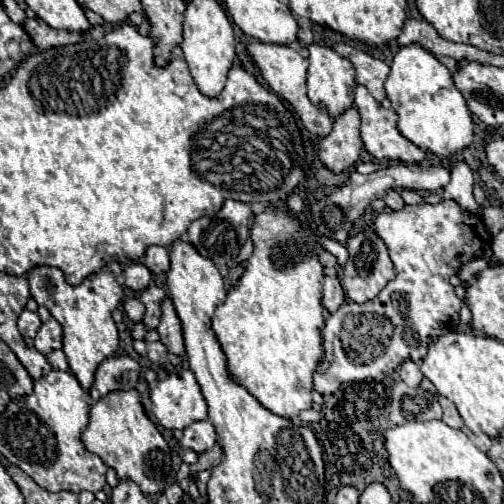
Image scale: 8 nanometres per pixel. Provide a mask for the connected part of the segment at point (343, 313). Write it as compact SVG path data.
M451 199L441 201L437 205L423 205L423 207L405 205L401 211L383 211L375 219L375 231L389 249L389 257L397 269L397 277L391 283L387 283L387 287L375 299L363 305L347 301L325 319L325 329L323 329L325 359L319 363L315 371L315 389L321 395L335 393L341 387L341 383L367 381L367 379L381 381L389 377L405 359L411 359L419 365L429 351L427 339L443 337L455 327L459 319L463 301L455 295L449 277L457 273L463 263L477 257L485 247L491 245L491 237L481 217L465 213Z

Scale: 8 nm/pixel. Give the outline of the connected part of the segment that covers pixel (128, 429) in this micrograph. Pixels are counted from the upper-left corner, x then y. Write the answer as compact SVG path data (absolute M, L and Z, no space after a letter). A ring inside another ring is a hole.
M117 391L101 397L89 413L89 425L81 435L85 449L103 459L103 463L115 469L117 477L129 479L139 485L145 495L155 495L165 489L171 475L171 453L163 435L145 415L137 391Z

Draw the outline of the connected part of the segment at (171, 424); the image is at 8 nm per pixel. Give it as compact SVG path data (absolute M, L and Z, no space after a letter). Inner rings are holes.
M189 369L169 373L149 393L151 415L165 429L185 429L193 421L207 419L207 403Z

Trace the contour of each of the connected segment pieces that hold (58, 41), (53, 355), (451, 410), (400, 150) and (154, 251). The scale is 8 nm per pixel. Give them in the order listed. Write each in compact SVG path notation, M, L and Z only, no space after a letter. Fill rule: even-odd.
M27 19L23 23L25 31L29 33L31 41L39 47L39 49L51 49L51 47L61 47L61 45L71 45L79 41L79 35L75 33L67 33L67 31L57 31L51 29L49 25L45 25L41 19Z
M61 349L51 351L51 353L47 355L47 361L51 363L53 369L59 369L59 371L67 371L67 369L69 369L69 361L67 361L67 357L65 357L65 353L63 353Z
M437 395L439 397L439 405L443 407L443 421L449 425L449 427L455 427L455 429L463 429L463 419L459 417L455 405L451 401L447 401L445 397Z
M357 85L355 89L355 107L361 115L361 137L365 143L365 149L379 161L389 159L389 161L403 161L403 163L421 163L425 161L429 155L423 149L417 149L411 141L405 141L405 137L401 137L399 129L397 129L397 115L393 113L393 109L385 109L381 103L377 103L373 99L373 95L363 87Z
M149 247L147 253L145 253L145 259L143 259L145 267L151 271L151 273L163 273L169 269L169 253L165 247Z

